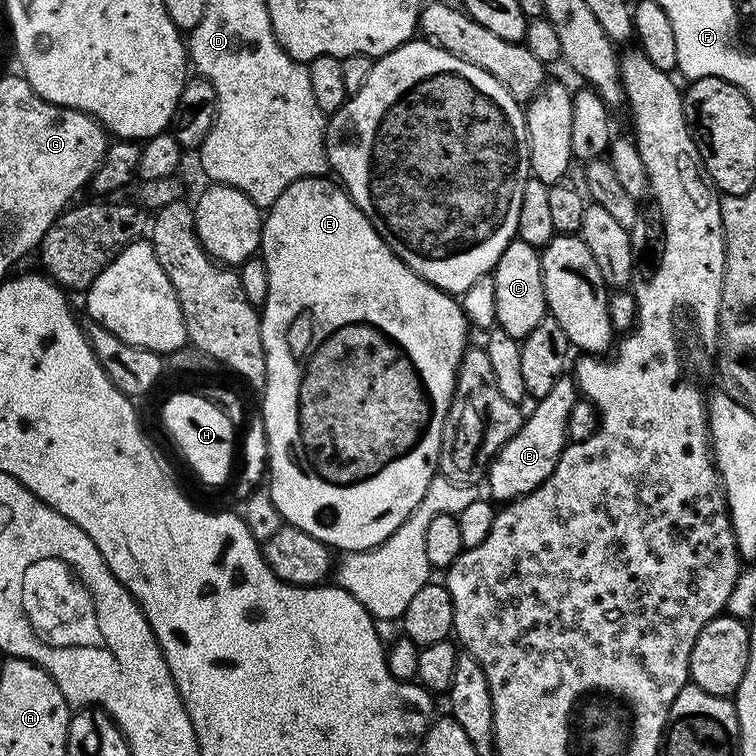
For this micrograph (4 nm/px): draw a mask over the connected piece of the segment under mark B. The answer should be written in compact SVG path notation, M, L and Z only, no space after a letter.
M565 374L554 382L550 394L546 398L535 401L531 406L532 413L523 417L518 434L506 442L506 446L492 459L486 469L488 480L487 495L496 502L511 502L519 500L521 496L530 494L558 466L558 458L563 454L568 438L568 419L570 410L574 410L574 402L578 399L576 381L571 375Z

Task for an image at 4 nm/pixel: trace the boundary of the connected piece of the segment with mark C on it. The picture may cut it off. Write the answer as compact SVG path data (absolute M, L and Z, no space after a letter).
M520 239L512 240L502 250L494 271L494 310L496 323L510 338L523 340L548 316L548 303L542 286L542 262L540 261L541 249L530 246L530 242Z

